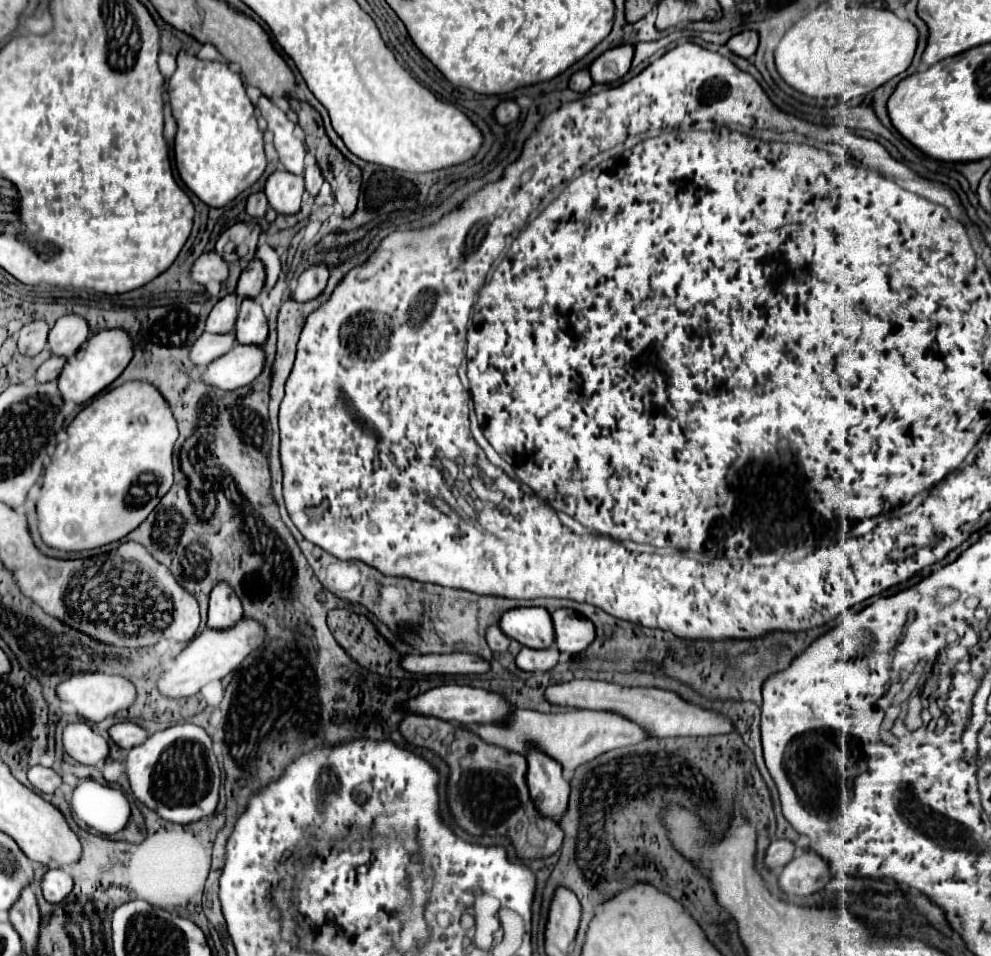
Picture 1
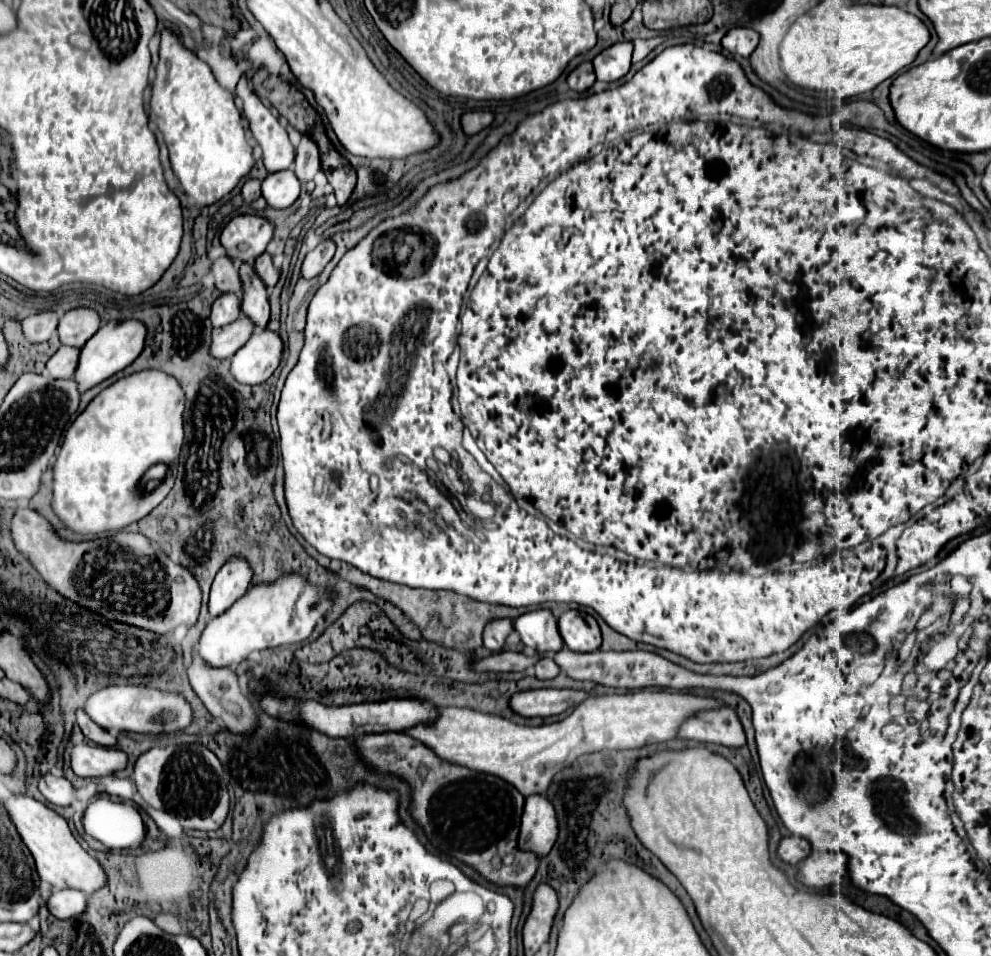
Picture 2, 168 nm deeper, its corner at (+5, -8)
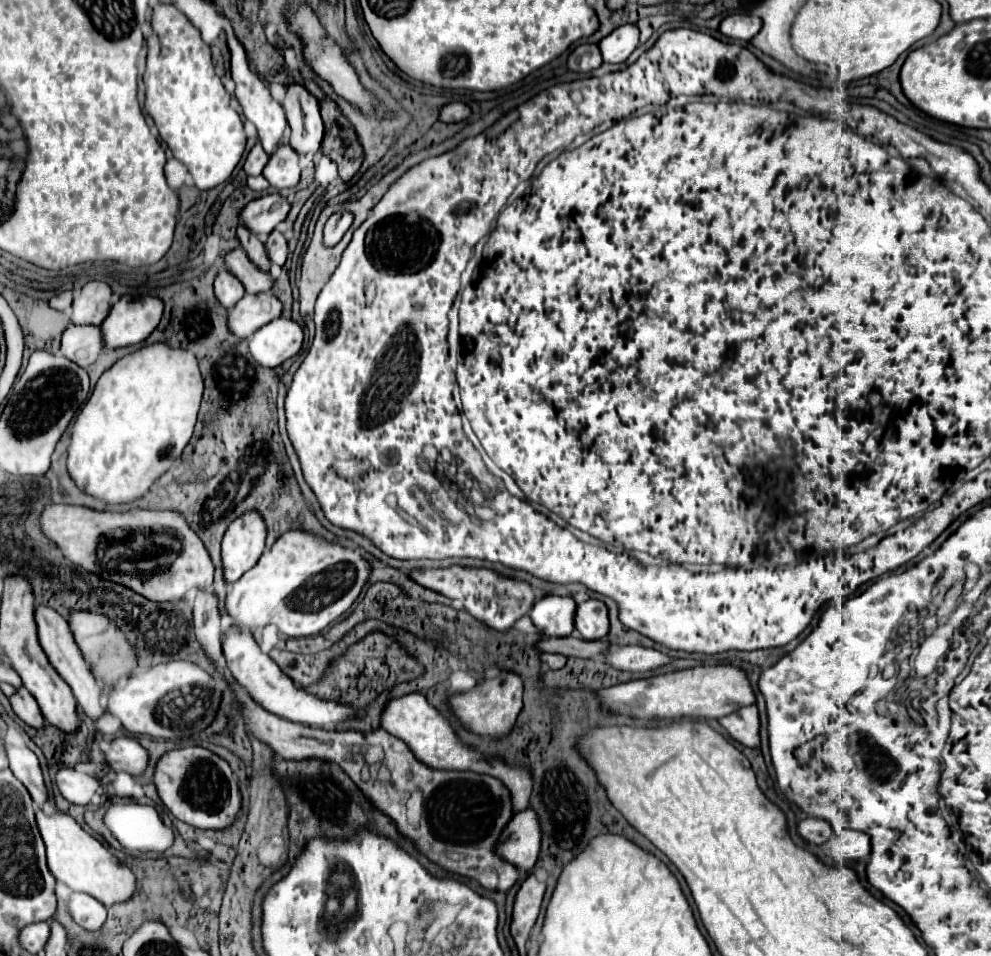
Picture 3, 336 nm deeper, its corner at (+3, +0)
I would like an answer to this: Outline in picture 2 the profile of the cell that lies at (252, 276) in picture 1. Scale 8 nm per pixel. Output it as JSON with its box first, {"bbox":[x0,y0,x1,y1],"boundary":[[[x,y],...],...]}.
{"bbox":[255,252,279,288],"boundary":[[[263,252],[263,254],[255,260],[255,270],[257,270],[257,274],[261,276],[261,280],[263,280],[269,288],[273,288],[273,286],[277,284],[277,280],[279,280],[279,270],[275,268],[275,264],[273,264],[273,260],[271,260],[271,256],[269,256],[267,252]]]}

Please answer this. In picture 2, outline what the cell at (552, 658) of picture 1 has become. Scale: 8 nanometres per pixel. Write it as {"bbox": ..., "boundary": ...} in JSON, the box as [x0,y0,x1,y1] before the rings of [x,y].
{"bbox":[535,656,561,680],"boundary":[[[545,656],[543,658],[543,662],[537,662],[535,666],[535,676],[539,678],[539,680],[547,680],[547,678],[555,678],[561,670],[559,670],[559,666],[553,662],[553,658],[551,656]]]}

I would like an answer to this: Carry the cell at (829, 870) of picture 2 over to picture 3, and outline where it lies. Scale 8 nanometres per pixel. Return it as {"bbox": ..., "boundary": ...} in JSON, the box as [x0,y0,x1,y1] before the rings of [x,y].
{"bbox":[825,830,871,864],"boundary":[[[843,830],[839,836],[833,836],[825,844],[825,856],[829,856],[835,864],[851,862],[859,858],[867,858],[871,850],[869,836],[865,832]]]}

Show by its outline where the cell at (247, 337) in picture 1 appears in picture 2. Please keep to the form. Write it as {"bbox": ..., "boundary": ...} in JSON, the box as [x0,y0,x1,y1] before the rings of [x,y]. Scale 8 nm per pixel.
{"bbox":[239,262,269,328],"boundary":[[[243,262],[239,272],[241,272],[241,280],[243,280],[241,310],[245,316],[249,316],[255,322],[255,326],[265,328],[269,322],[267,288],[265,288],[263,280],[255,274],[255,268],[251,262]]]}

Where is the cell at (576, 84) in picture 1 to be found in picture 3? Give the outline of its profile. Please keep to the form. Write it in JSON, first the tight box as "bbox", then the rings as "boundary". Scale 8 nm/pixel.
{"bbox":[567,44,603,72],"boundary":[[[595,44],[577,46],[571,52],[567,64],[569,64],[569,70],[573,70],[573,72],[591,72],[591,70],[599,68],[603,64],[601,54],[599,54],[599,46],[595,46]]]}

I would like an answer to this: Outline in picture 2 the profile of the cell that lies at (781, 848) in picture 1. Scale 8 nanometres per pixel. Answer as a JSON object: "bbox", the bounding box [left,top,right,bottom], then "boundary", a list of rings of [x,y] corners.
{"bbox":[777,836,811,864],"boundary":[[[787,836],[781,840],[777,854],[781,860],[789,864],[797,864],[803,858],[807,858],[807,854],[811,854],[811,844],[807,844],[805,838],[799,838],[799,836]]]}

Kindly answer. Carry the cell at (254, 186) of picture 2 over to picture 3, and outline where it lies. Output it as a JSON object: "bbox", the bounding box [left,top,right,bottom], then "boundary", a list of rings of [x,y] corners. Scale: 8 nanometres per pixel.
{"bbox":[243,144,269,176],"boundary":[[[255,144],[255,146],[253,146],[253,150],[249,152],[249,156],[247,156],[245,164],[243,164],[245,174],[247,174],[247,176],[259,176],[259,174],[263,172],[263,168],[265,168],[267,160],[269,160],[269,158],[267,158],[267,154],[263,152],[261,144]]]}

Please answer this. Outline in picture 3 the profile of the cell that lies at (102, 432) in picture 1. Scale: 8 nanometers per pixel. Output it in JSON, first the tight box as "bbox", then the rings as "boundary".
{"bbox":[67,342,201,506],"boundary":[[[163,342],[145,346],[145,348],[141,348],[141,350],[133,352],[133,354],[127,354],[117,364],[113,364],[107,372],[103,372],[103,376],[95,384],[95,390],[93,390],[91,398],[87,400],[87,404],[81,408],[79,416],[75,418],[75,424],[71,428],[71,444],[67,448],[67,470],[69,470],[71,480],[85,494],[89,494],[93,498],[99,498],[101,502],[111,504],[111,506],[129,504],[129,502],[135,502],[135,500],[143,498],[151,490],[151,486],[173,466],[173,462],[181,456],[183,448],[187,446],[187,442],[189,442],[189,438],[193,434],[195,420],[197,420],[199,402],[201,402],[201,372],[199,372],[199,366],[197,366],[197,360],[193,358],[193,354],[189,354],[187,350],[169,350]]]}

